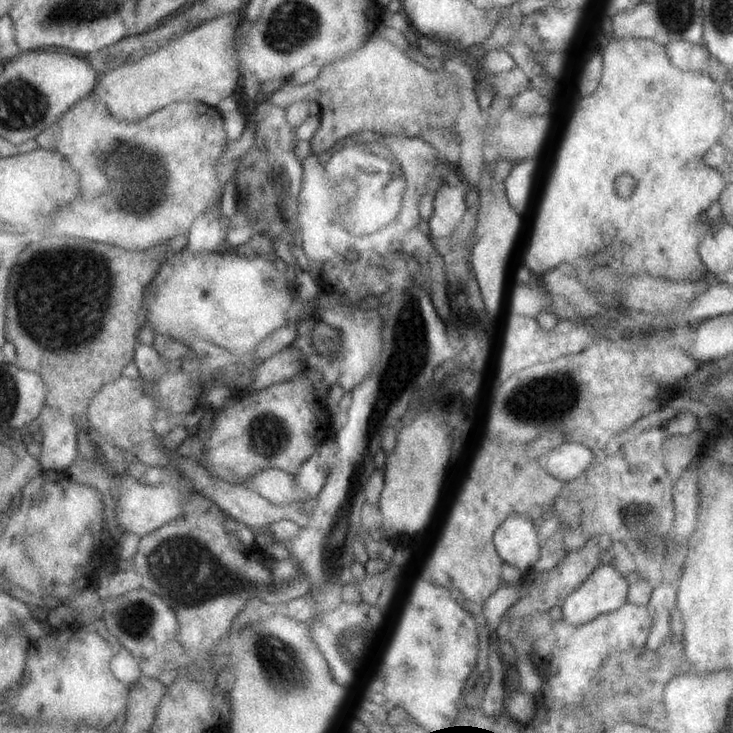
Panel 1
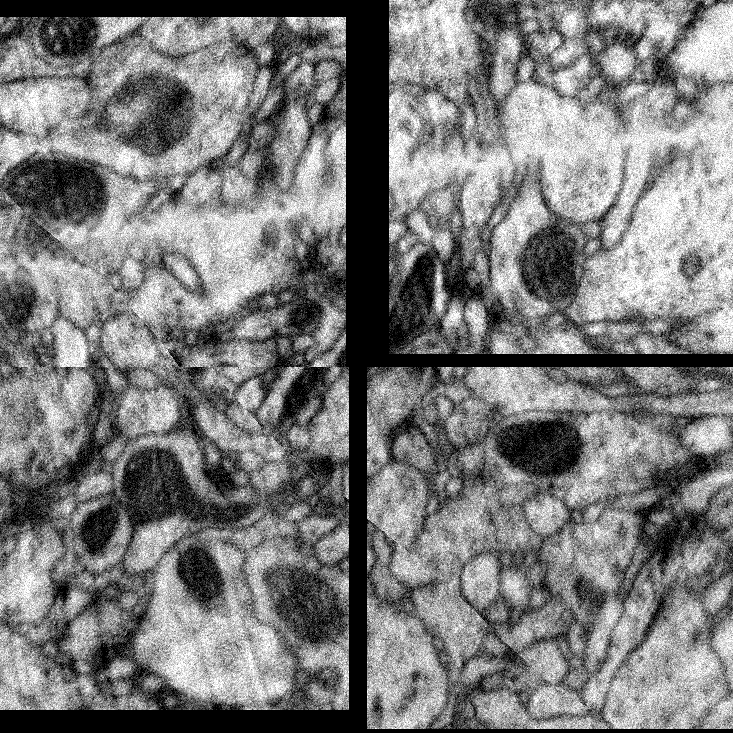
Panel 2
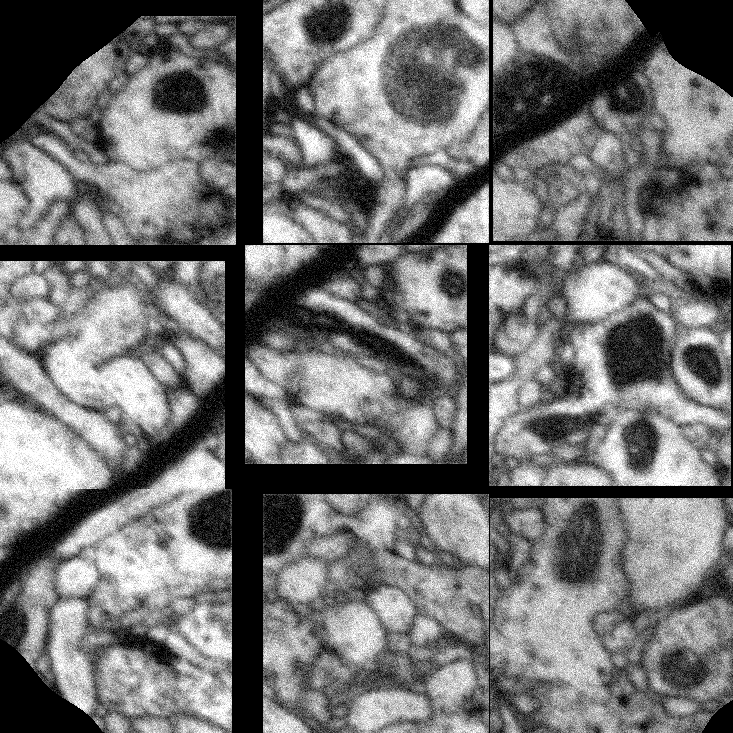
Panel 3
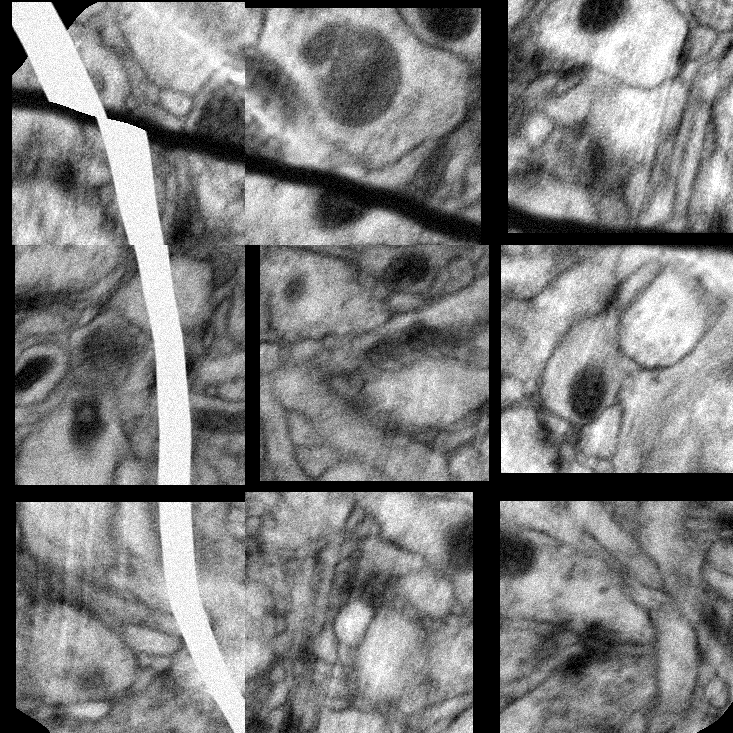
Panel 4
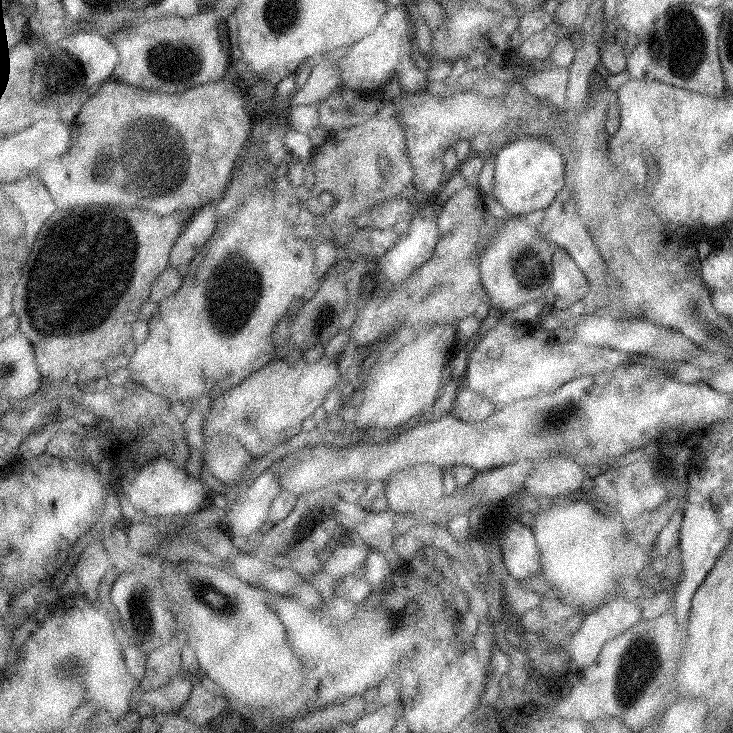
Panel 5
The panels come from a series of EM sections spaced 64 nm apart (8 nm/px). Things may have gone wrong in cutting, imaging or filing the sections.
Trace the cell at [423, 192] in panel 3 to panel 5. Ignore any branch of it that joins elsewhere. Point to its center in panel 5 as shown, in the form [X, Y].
[197, 237]

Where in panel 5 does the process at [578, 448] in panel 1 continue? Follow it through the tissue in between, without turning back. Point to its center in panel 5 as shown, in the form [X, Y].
[552, 477]

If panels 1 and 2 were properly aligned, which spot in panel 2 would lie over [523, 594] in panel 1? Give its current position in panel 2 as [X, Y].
[499, 669]

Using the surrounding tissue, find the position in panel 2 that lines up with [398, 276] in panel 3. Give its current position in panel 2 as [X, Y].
[264, 354]

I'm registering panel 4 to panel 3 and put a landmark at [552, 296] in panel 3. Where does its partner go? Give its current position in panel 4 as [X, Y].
[220, 286]

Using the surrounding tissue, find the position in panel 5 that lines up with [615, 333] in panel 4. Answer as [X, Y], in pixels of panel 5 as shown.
[506, 211]

